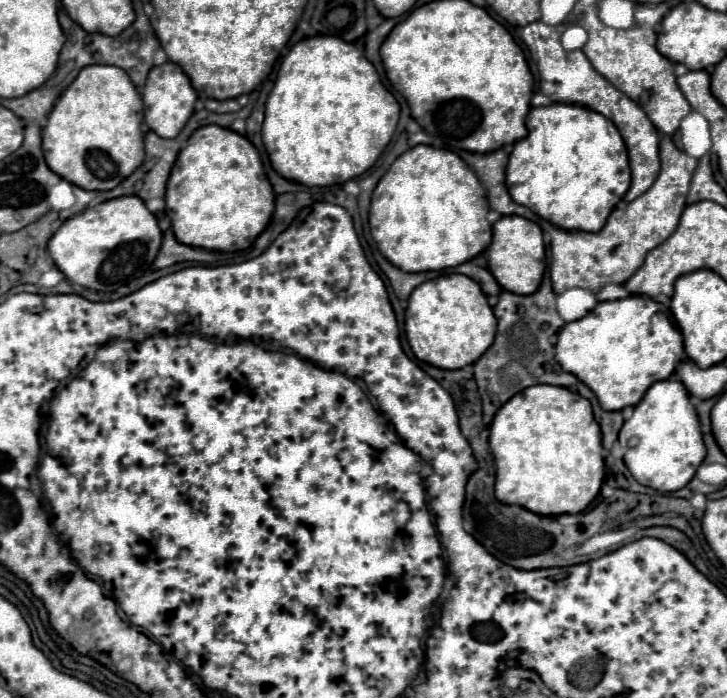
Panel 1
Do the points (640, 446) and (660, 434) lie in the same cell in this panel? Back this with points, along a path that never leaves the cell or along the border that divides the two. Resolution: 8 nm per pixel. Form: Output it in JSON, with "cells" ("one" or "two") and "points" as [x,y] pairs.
{"cells":"one","points":[[650,440]]}

